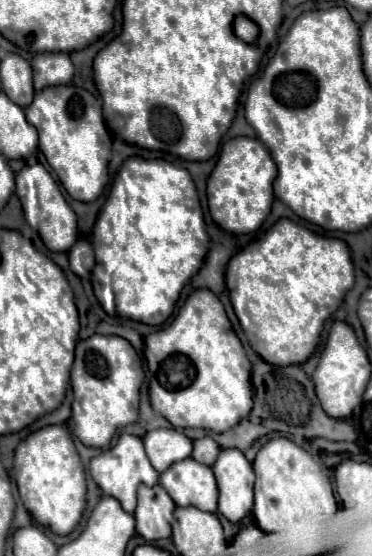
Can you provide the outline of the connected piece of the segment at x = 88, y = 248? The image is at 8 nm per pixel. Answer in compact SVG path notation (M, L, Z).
M80 239L70 251L70 269L82 277L82 279L88 279L90 273L92 273L92 267L94 267L94 251L92 251L92 245L90 241L86 239Z

